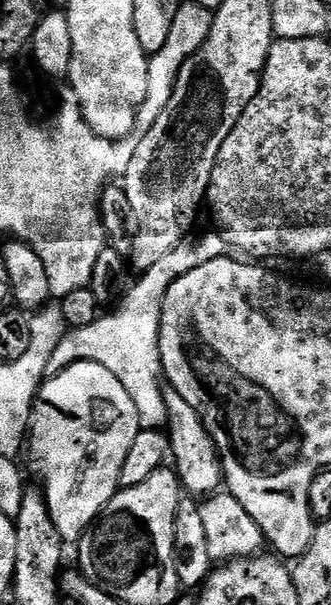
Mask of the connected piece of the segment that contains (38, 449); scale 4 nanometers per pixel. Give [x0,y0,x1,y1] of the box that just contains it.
[27,361,142,543]

